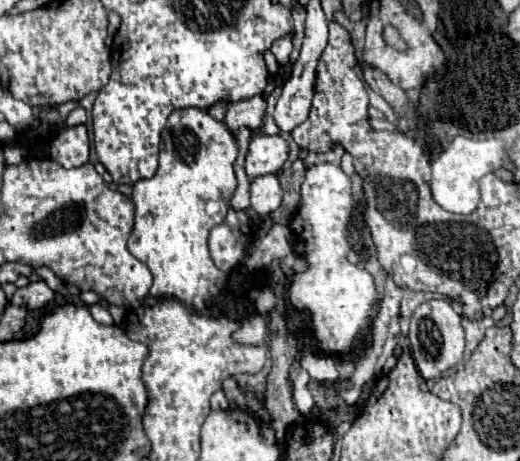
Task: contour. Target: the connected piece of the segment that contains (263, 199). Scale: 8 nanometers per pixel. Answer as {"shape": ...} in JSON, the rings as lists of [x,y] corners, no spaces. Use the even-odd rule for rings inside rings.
{"shape":[[[262,175],[250,183],[250,205],[258,215],[270,215],[282,203],[282,187],[276,175]]]}

